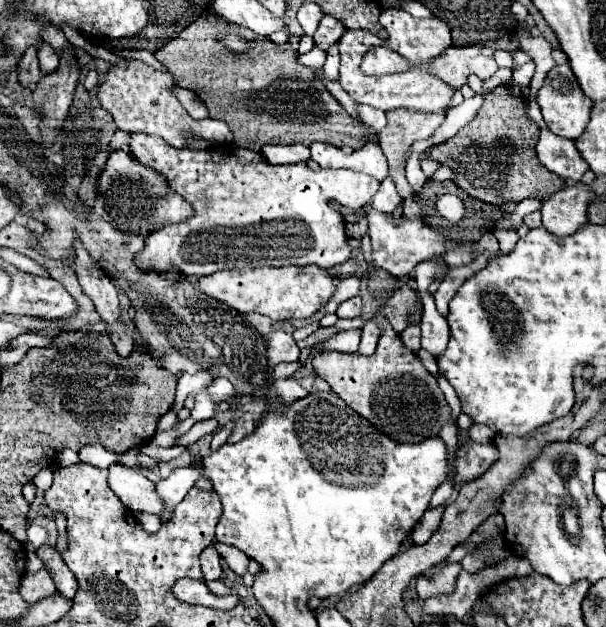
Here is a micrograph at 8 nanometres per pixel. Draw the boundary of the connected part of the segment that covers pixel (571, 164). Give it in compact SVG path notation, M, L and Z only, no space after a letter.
M531 100L529 106L527 106L527 116L541 128L541 134L539 134L539 142L537 142L537 156L539 156L539 162L559 174L561 178L571 178L571 180L579 180L589 168L587 168L587 162L579 156L575 144L567 138L559 138L555 136L543 116L541 116L541 110L539 106Z

